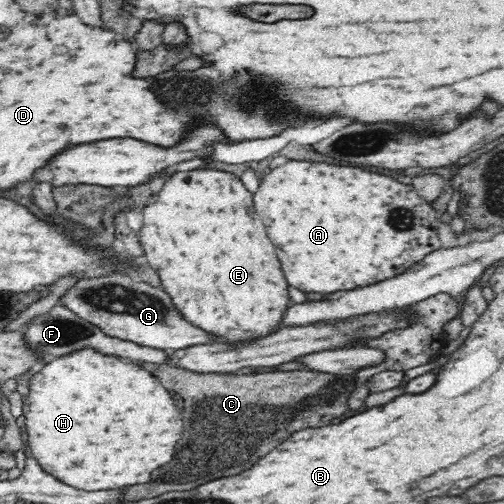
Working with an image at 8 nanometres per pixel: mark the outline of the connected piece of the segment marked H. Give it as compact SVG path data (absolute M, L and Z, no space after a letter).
M85 346L78 350L63 354L58 358L52 359L50 362L36 368L25 379L23 379L30 389L28 394L28 410L24 412L26 424L25 448L27 453L34 457L48 473L60 479L60 481L82 490L108 490L108 488L124 488L124 486L132 486L132 484L142 484L150 480L150 472L166 462L170 462L170 458L174 456L174 448L176 442L180 441L183 436L182 414L176 408L172 396L168 394L168 390L164 386L160 386L160 380L156 376L152 376L150 372L146 372L142 366L126 362L122 358L110 356L110 354L102 354L100 350L94 347Z

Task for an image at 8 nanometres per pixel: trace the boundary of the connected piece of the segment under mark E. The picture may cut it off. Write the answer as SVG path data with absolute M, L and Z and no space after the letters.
M210 168L174 172L154 198L156 202L140 208L140 243L148 264L158 273L162 286L172 296L172 303L186 320L208 332L226 336L230 342L265 337L280 328L281 316L292 303L286 292L288 282L278 266L266 228L252 208L252 194L238 176Z

